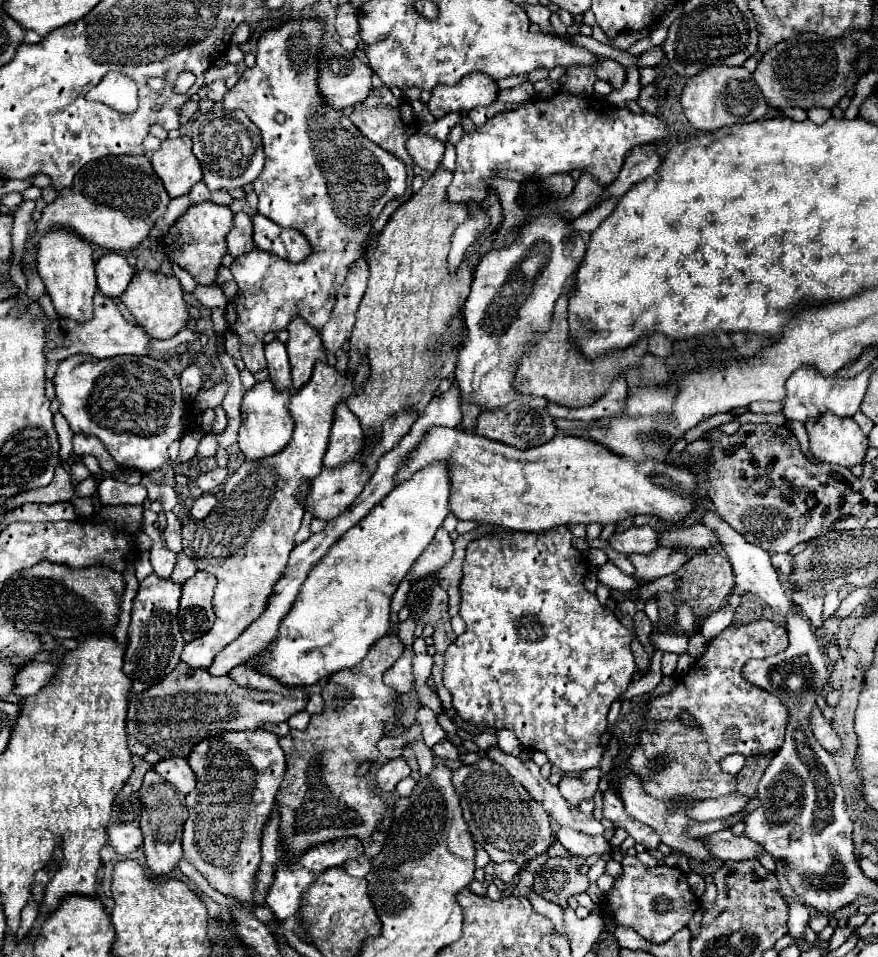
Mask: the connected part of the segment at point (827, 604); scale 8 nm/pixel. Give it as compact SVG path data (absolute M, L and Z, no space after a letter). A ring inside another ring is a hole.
M828 592L828 596L824 598L824 610L822 610L822 620L830 618L830 616L834 614L834 610L838 608L838 604L840 604L840 598L838 598L838 594L836 594L836 592Z

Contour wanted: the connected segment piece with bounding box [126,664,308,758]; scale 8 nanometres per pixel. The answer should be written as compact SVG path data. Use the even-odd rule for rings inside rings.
M178 664L162 684L130 696L126 720L128 736L146 744L162 758L186 758L198 742L218 736L220 732L258 730L264 724L286 722L296 712L302 712L308 702L308 694L300 688L290 688L288 696L280 696L238 686L230 676L212 676L202 668L194 672L194 676L188 676L186 672L186 664ZM204 690L208 690L208 698L204 698Z

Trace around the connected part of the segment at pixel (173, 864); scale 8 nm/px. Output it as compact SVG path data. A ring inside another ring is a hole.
M150 770L144 776L144 784L140 788L140 800L148 810L146 810L146 816L142 816L140 828L144 834L146 864L156 878L168 876L172 870L176 870L178 862L182 858L182 830L184 830L182 826L188 818L184 798L186 796L182 796L182 792L178 792L178 788L174 788L170 782L162 780L162 776L158 776L154 770Z

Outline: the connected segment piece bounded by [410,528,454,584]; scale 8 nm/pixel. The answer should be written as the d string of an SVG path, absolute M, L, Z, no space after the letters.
M438 528L434 540L430 542L430 546L422 552L422 556L414 562L412 570L410 570L410 582L418 582L418 580L424 580L432 574L436 574L440 568L444 568L450 558L454 554L454 544L448 536L448 532L444 528Z

